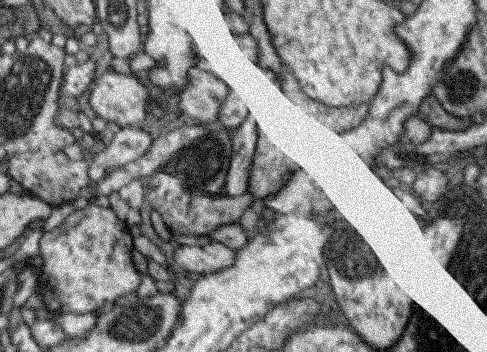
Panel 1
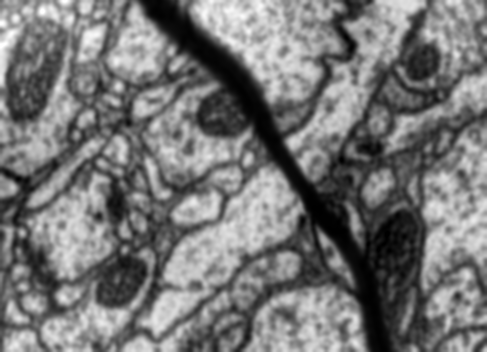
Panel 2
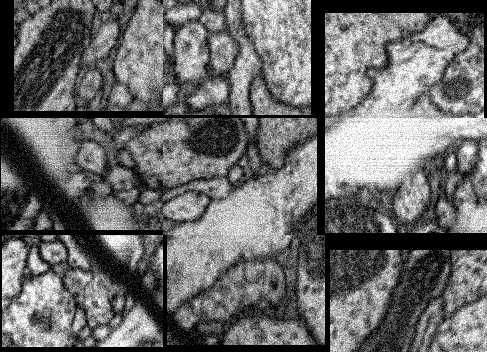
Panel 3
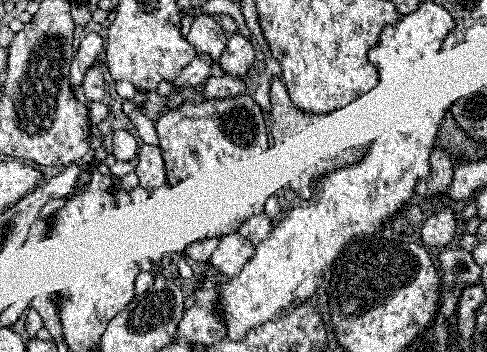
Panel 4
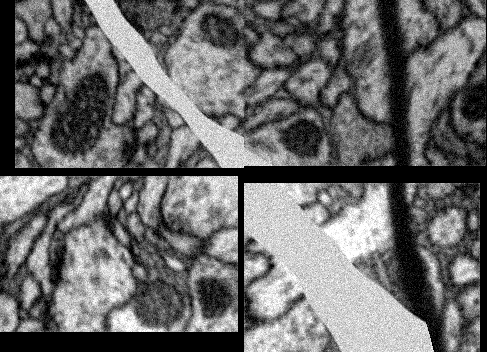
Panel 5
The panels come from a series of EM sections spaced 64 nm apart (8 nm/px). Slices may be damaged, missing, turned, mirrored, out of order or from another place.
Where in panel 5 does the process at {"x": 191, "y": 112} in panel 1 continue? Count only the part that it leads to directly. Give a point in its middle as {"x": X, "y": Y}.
{"x": 270, "y": 54}

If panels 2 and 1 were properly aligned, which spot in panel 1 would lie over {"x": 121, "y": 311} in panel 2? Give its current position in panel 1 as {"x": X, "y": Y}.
{"x": 146, "y": 344}

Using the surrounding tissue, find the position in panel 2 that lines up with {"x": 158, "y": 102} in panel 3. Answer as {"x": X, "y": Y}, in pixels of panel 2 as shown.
{"x": 158, "y": 85}

